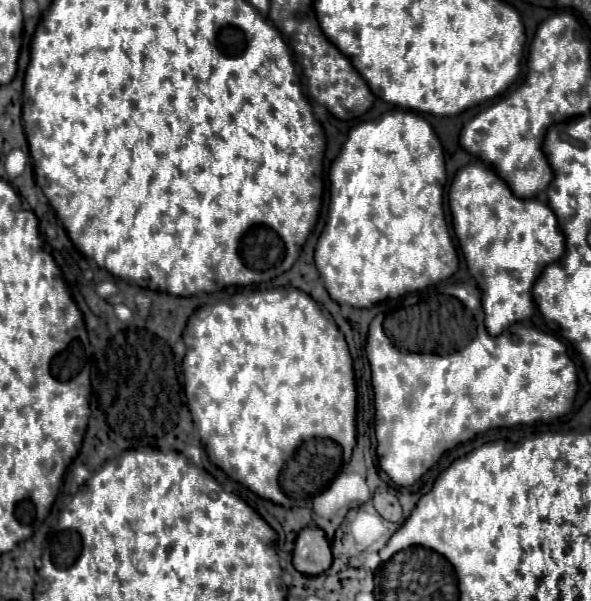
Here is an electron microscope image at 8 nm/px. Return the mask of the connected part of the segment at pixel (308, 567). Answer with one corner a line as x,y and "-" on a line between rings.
305,527
295,541
293,565
305,575
319,575
331,567
333,555
325,531
319,527

